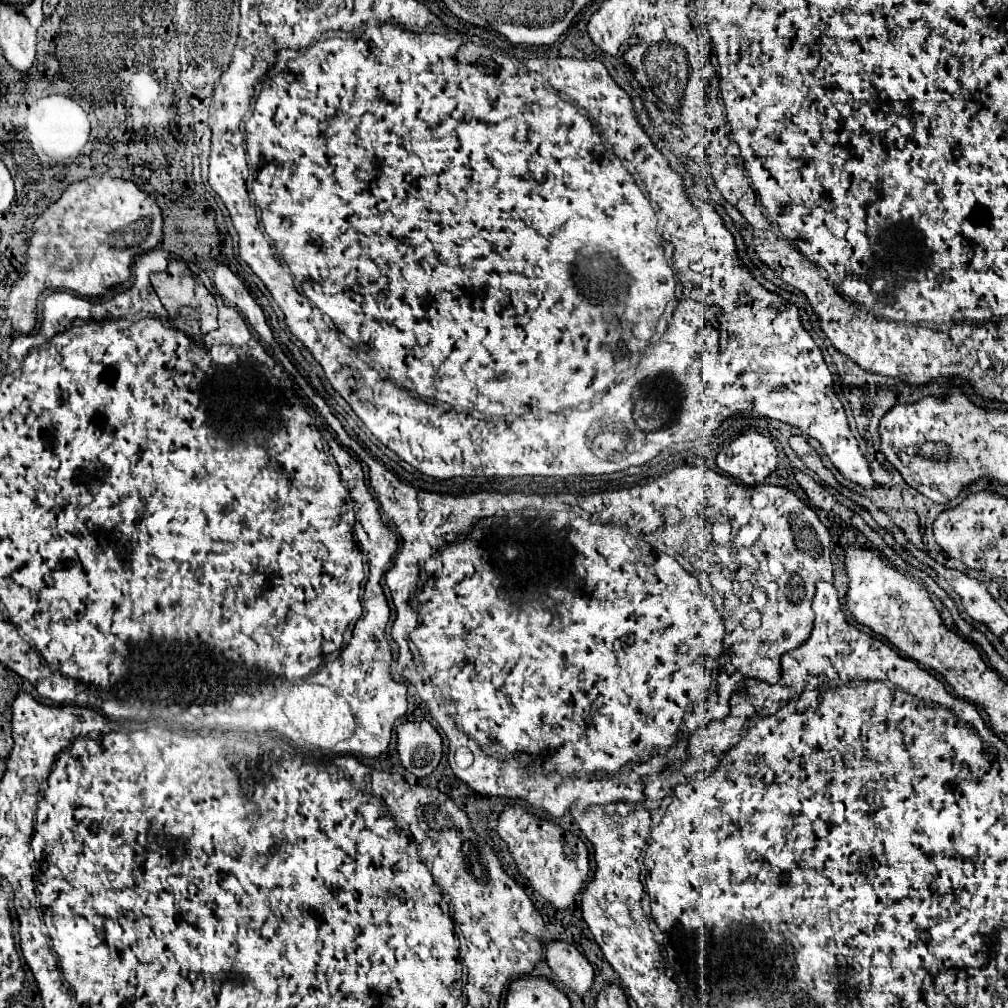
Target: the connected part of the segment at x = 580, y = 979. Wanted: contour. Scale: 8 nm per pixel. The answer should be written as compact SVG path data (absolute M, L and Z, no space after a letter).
M562 940L550 942L546 948L546 962L554 978L570 988L578 996L586 996L594 982L594 970L590 962L572 946Z

